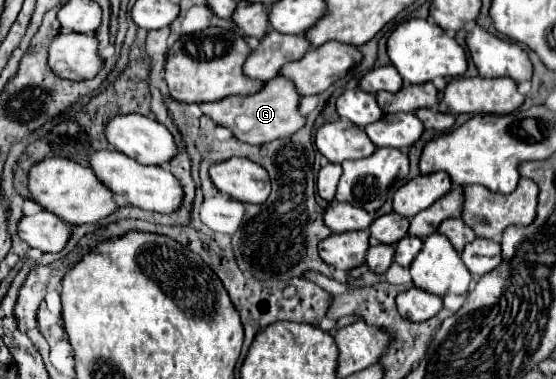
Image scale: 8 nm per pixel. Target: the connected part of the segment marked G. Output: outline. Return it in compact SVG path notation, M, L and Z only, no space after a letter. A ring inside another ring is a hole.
M276 76L274 80L266 82L266 86L258 94L228 96L218 102L200 104L200 108L214 122L230 128L238 140L260 146L260 144L268 144L278 138L292 136L296 130L300 130L306 124L306 118L298 110L298 102L300 102L300 94L296 92L294 82L284 76Z

